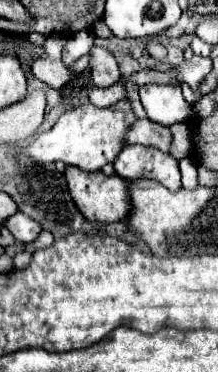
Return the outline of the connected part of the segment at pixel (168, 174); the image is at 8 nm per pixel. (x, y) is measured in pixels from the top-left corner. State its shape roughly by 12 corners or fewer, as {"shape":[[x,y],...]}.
{"shape":[[126,145],[114,169],[126,181],[146,177],[182,187],[178,161],[154,147]]}

